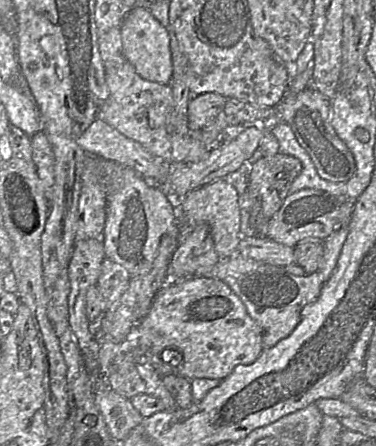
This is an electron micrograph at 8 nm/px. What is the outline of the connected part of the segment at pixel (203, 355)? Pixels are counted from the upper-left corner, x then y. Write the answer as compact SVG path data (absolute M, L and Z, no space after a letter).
M192 276L166 285L159 291L148 315L137 329L130 332L126 341L130 343L132 349L141 347L143 350L151 350L164 361L165 355L166 359L171 361L178 358L178 365L172 371L189 380L196 378L223 380L236 366L254 363L265 349L263 330L249 315L241 299L223 281L205 276Z

